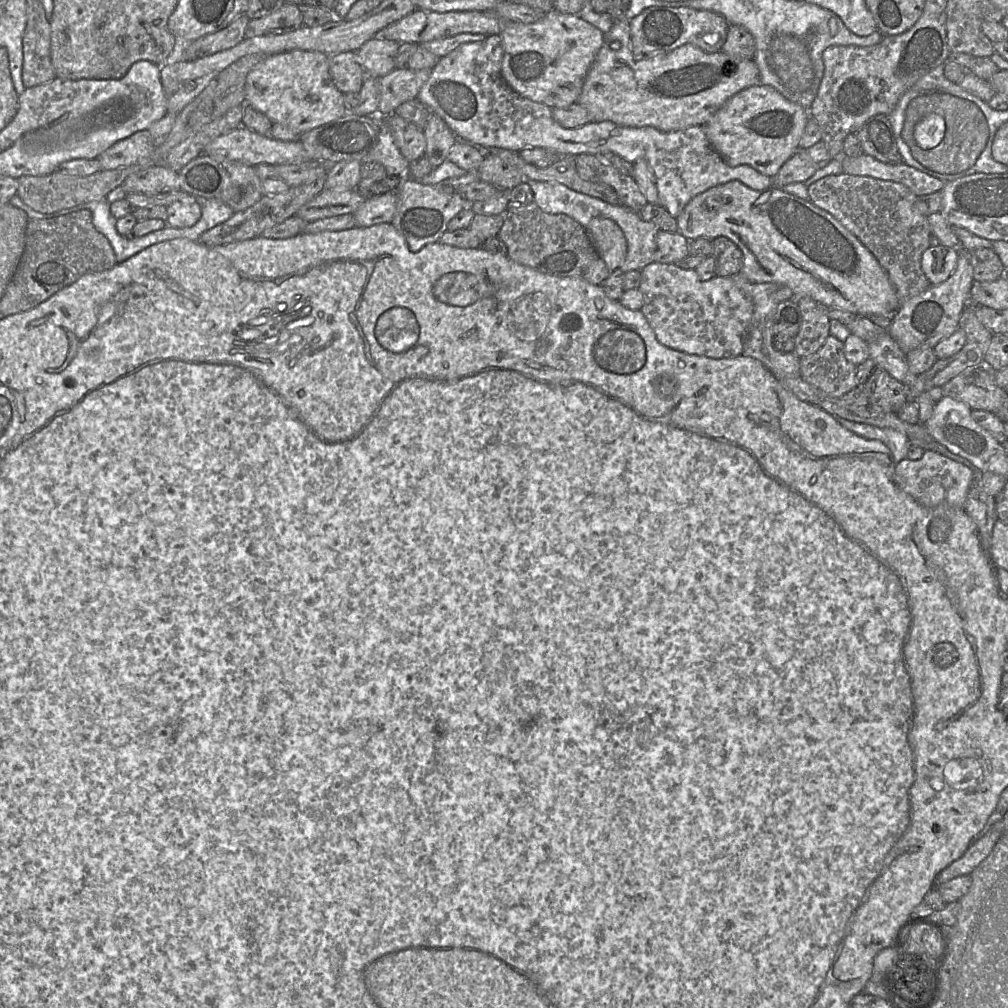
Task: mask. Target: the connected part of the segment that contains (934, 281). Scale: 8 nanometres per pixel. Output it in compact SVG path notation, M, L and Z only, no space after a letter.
M942 245L929 246L922 254L921 268L930 285L938 285L953 274L957 262L957 249Z

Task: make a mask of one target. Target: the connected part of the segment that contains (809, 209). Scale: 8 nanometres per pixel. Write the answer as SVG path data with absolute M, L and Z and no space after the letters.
M733 180L711 187L693 197L676 217L676 221L678 232L689 241L698 238L714 240L718 237L731 240L743 255L740 275L752 283L772 282L786 286L794 292L795 298L810 297L825 307L862 317L893 317L901 304L887 273L855 235L809 200L793 196L773 185L757 191Z

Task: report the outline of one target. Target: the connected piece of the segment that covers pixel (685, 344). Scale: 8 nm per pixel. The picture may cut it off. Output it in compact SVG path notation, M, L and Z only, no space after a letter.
M659 262L650 263L641 273L638 288L643 294L644 304L640 310L661 344L714 359L734 358L742 354L754 306L735 285L733 278L715 276L702 281L695 269Z

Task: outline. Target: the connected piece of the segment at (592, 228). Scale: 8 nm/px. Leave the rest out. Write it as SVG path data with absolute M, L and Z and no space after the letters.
M593 218L586 227L590 238L612 272L623 264L627 254L627 241L623 231L611 219Z

